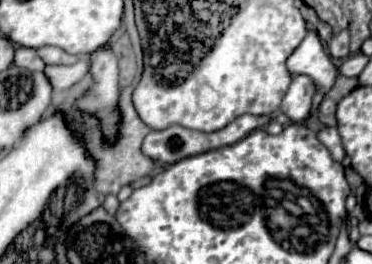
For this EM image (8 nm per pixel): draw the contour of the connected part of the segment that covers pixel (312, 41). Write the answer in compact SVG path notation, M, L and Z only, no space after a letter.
M308 31L304 41L294 49L294 53L288 57L288 71L292 75L304 73L314 79L316 83L316 97L313 97L311 114L314 114L324 97L324 93L334 85L336 69L330 61L330 55L324 49L324 43L320 41L316 31Z

